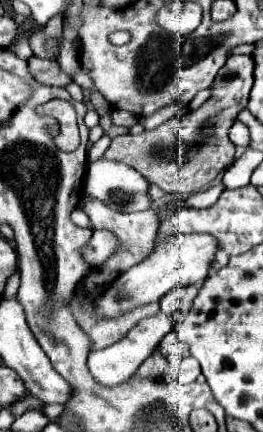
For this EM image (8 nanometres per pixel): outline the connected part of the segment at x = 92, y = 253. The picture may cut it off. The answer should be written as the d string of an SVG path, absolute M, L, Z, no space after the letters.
M93 231L93 237L81 249L81 257L91 267L99 267L99 263L105 263L105 259L109 259L113 251L117 251L117 239L113 239L109 231Z

